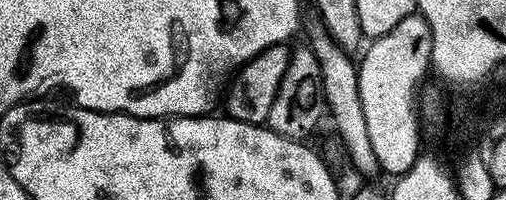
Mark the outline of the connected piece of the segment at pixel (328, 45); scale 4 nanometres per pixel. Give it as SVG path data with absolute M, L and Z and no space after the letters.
M314 21L309 27L311 46L319 61L319 69L325 86L325 106L328 114L333 115L333 123L339 134L345 138L345 147L354 165L365 175L378 173L379 164L372 149L371 140L367 135L367 124L364 121L363 106L360 105L359 89L357 88L357 70L350 54L332 39L325 29L324 23Z

